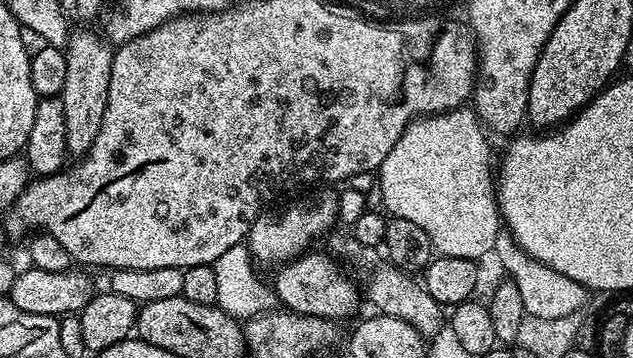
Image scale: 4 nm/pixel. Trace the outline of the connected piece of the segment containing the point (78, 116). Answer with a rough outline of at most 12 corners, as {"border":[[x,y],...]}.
{"border":[[69,33],[58,97],[69,155],[83,156],[106,116],[113,47]]}

